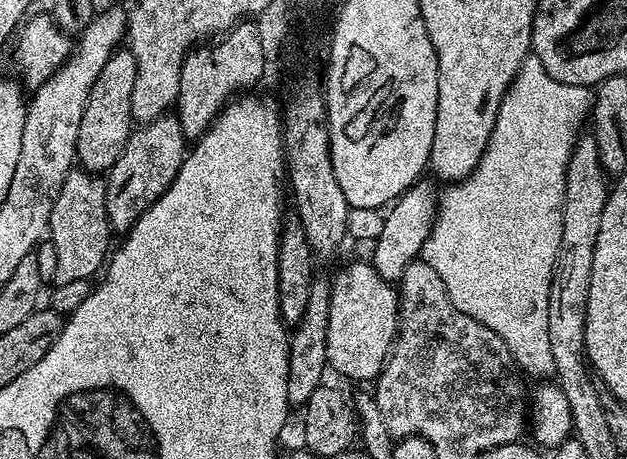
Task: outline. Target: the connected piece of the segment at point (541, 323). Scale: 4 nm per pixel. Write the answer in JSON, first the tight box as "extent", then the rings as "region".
{"extent":[423,56,590,380],"region":[[[536,56],[525,58],[521,65],[521,71],[514,76],[513,83],[509,86],[509,91],[505,93],[503,100],[499,104],[495,128],[491,132],[489,143],[479,160],[479,164],[468,176],[462,178],[461,181],[446,185],[444,187],[445,191],[441,194],[441,199],[439,197],[436,199],[433,227],[429,229],[429,235],[425,241],[423,251],[423,261],[431,264],[431,268],[435,268],[435,272],[439,272],[439,276],[443,280],[443,284],[447,288],[447,292],[451,296],[451,300],[458,312],[471,316],[475,320],[479,320],[479,324],[491,328],[491,332],[495,332],[503,340],[503,344],[507,344],[507,348],[514,360],[517,361],[518,367],[528,377],[530,374],[533,378],[541,378],[537,380],[548,379],[555,370],[555,359],[551,354],[550,337],[547,336],[549,293],[551,292],[551,284],[553,283],[555,260],[559,252],[559,240],[563,236],[563,200],[565,199],[567,164],[569,163],[573,146],[577,143],[577,139],[583,130],[581,121],[584,118],[586,121],[590,117],[590,114],[590,87],[576,86],[575,84],[559,84],[559,80],[547,76],[543,64]]]}

